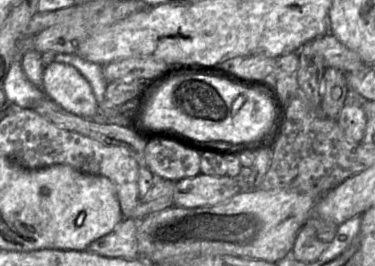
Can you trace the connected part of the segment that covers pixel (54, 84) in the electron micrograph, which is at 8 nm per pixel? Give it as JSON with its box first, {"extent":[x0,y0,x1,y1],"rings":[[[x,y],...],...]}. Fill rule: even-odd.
{"extent":[42,62,99,119],"rings":[[[52,62],[44,68],[42,90],[67,112],[91,119],[99,112],[93,90],[73,66]]]}

